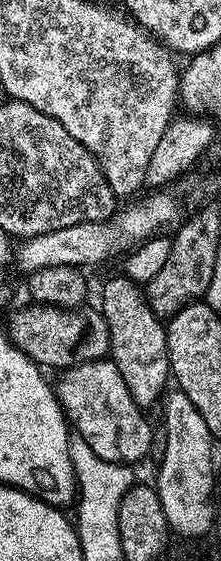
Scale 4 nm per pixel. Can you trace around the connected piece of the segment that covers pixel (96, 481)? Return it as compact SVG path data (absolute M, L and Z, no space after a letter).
M72 436L69 447L70 461L73 463L77 484L78 501L75 514L78 542L117 541L120 539L120 523L117 522L121 499L136 482L132 466L103 460L95 455L83 437Z

